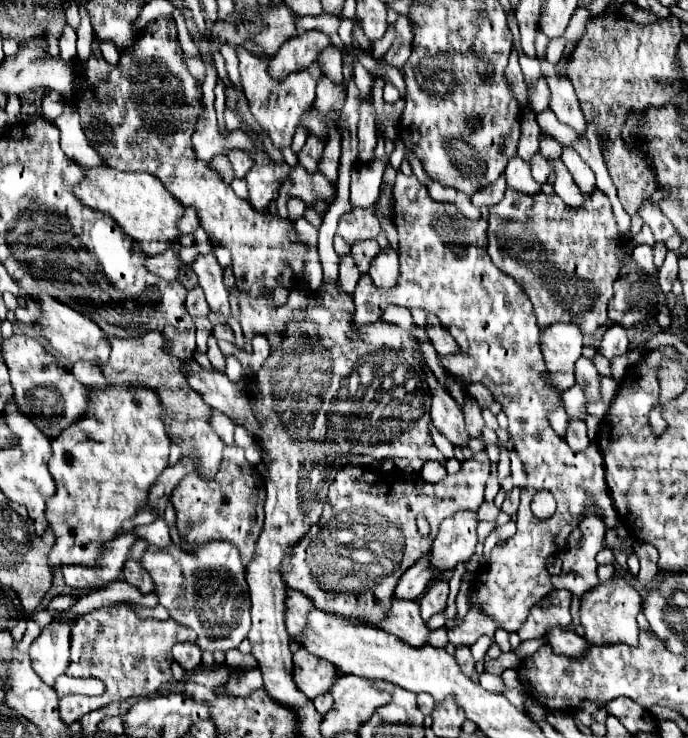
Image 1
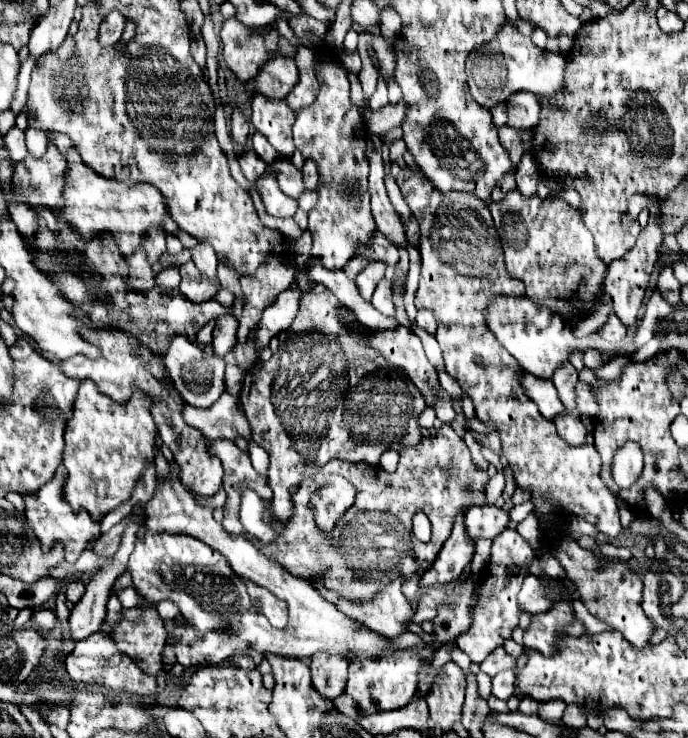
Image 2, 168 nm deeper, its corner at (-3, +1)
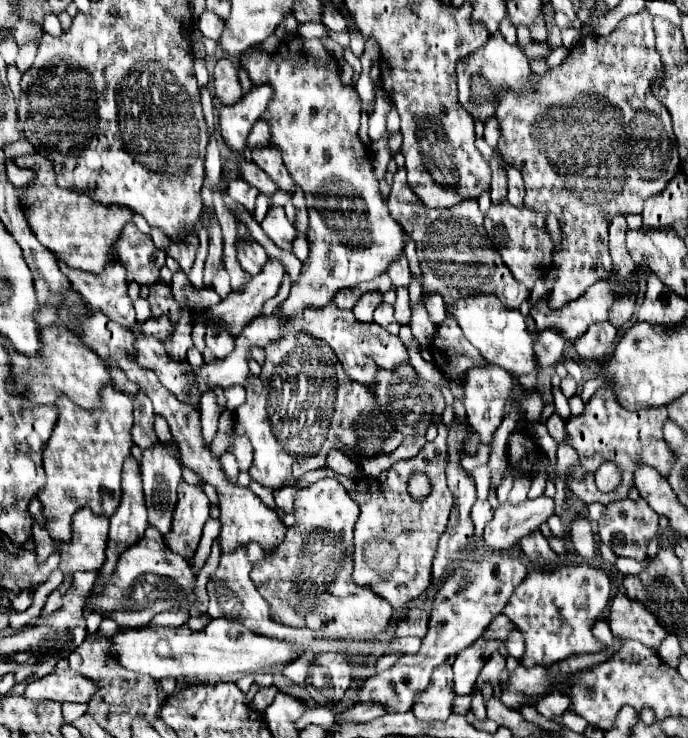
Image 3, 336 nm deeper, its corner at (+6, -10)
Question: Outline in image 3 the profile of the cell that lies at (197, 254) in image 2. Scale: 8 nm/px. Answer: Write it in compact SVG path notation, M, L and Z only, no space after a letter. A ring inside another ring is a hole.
M187 234L187 240L185 240L185 236L179 238L179 240L173 240L173 244L167 248L167 254L179 262L183 272L189 272L193 262L195 262L197 248L199 248L197 236L191 234L191 238L189 238L189 234Z

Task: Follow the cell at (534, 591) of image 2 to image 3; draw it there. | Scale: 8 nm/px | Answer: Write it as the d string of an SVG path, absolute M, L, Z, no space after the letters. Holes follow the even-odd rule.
M499 614L495 620L493 620L493 624L489 626L489 638L507 638L509 636L509 632L513 632L517 626L511 622L511 620L507 620L507 616L505 614Z

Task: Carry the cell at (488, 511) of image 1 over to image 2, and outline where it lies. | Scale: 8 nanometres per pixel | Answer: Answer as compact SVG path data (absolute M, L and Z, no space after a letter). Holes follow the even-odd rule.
M492 477L486 485L488 503L496 503L496 499L502 495L502 491L504 491L504 477Z

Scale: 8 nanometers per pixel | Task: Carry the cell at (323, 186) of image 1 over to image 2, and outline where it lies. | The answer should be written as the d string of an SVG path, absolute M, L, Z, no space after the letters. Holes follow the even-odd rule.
M276 159L268 165L268 171L272 175L276 175L278 187L282 193L286 193L292 199L298 199L298 195L304 191L304 183L302 183L302 173L286 159Z

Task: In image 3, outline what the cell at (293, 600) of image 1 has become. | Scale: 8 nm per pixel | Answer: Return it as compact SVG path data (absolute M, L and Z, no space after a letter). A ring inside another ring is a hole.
M239 548L233 554L221 554L221 564L217 572L209 578L207 582L207 592L209 592L209 614L211 618L235 618L241 620L249 630L263 634L263 636L273 636L273 638L285 638L285 626L279 626L273 622L269 616L269 604L267 600L257 592L255 584L249 578L251 564L245 558L245 550Z

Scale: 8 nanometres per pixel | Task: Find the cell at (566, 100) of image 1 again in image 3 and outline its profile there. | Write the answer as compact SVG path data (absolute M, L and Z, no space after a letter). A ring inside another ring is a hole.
M495 32L489 36L487 44L481 46L481 50L465 56L457 64L457 80L459 80L459 102L461 106L475 118L485 122L495 114L497 102L501 94L505 92L515 92L515 94L525 94L525 92L535 92L535 82L533 82L533 70L529 64L529 58L523 54L519 46L507 44L501 32Z

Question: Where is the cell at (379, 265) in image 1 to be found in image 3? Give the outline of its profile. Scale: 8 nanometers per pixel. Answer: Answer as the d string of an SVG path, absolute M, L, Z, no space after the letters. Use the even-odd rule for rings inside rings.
M385 302L379 304L375 314L373 314L373 320L377 324L381 324L389 334L397 334L399 332L399 322L393 316L393 306L391 304L385 304Z

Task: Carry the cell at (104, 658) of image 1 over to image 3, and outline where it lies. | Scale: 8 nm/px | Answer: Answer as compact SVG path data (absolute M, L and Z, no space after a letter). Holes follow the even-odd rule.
M45 676L29 684L31 700L55 700L55 702L89 702L89 698L97 692L97 684L93 680L85 680L85 676Z

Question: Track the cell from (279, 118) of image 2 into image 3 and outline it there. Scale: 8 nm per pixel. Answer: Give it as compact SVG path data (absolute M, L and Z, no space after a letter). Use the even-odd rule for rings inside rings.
M269 146L253 148L251 158L259 168L263 168L277 182L277 186L281 190L285 190L285 192L295 190L293 178L289 176L289 172L285 172L285 164L281 164L281 152L277 152L277 148L269 148Z

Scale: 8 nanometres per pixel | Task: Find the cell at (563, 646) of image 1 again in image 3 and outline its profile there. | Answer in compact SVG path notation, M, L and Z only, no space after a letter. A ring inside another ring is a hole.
M515 630L509 638L507 638L507 650L509 650L509 656L513 658L521 658L523 652L525 652L525 642L523 642L523 636L519 630Z

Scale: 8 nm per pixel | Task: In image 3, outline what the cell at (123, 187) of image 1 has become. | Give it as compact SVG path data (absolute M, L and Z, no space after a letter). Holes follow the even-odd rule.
M39 152L19 156L17 164L37 168L37 178L27 184L27 196L23 202L25 218L37 240L57 258L65 260L71 268L99 274L109 264L113 264L117 260L117 256L113 256L113 244L119 240L125 224L133 220L131 208L93 204L85 192L73 192L69 188L57 186L57 172L53 172L53 162Z

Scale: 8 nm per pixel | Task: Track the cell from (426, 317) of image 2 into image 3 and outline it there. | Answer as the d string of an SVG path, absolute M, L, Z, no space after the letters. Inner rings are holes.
M393 287L397 292L397 300L395 300L395 316L401 324L409 324L409 318L411 318L411 304L409 304L409 292L407 288Z

